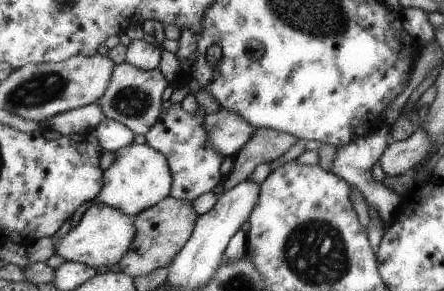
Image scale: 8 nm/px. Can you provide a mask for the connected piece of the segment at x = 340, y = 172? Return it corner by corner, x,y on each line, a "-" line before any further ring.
382,124
375,131
370,131
340,146
340,149
336,150
335,159
329,168
330,173
345,180
350,187
353,187
362,195
368,207
374,208
378,212
379,218
383,221
384,230
393,223
396,208
400,204
402,197
392,192
380,181
376,181
372,177
371,168
372,164
379,160
378,157
382,154
382,151
388,146
388,129
390,127
390,125

